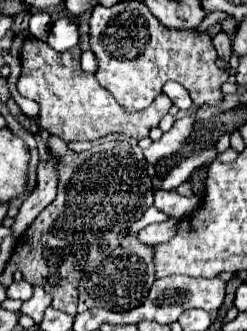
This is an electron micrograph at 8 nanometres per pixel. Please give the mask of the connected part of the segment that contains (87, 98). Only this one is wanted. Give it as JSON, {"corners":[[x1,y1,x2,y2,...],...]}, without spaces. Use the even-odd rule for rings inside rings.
{"corners":[[27,37,21,49,21,65,23,73,17,81,17,89,23,97,33,99,41,107,41,127,65,141,95,141,109,133,121,133,127,137,143,139,149,137,149,131,159,125,159,121,167,115,173,105,165,93,159,93,151,107,139,113,125,113,123,107,115,101,115,97,105,91,95,75,89,75,81,69,81,49,75,47,71,51,59,53,53,51,45,41,35,37]]}

